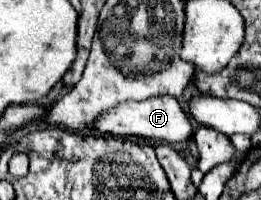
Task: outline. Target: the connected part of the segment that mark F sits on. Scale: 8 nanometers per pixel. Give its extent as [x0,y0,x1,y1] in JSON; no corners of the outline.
[91,96,191,142]

